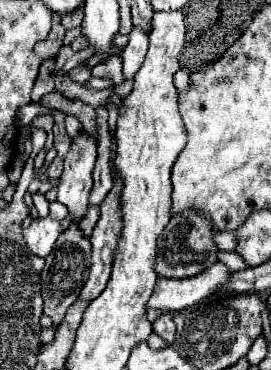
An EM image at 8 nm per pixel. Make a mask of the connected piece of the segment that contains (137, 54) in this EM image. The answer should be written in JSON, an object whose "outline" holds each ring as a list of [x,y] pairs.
{"outline":[[[132,29],[130,31],[130,43],[122,51],[122,63],[124,63],[124,77],[132,79],[136,71],[142,67],[142,61],[148,51],[148,33],[142,29]]]}

